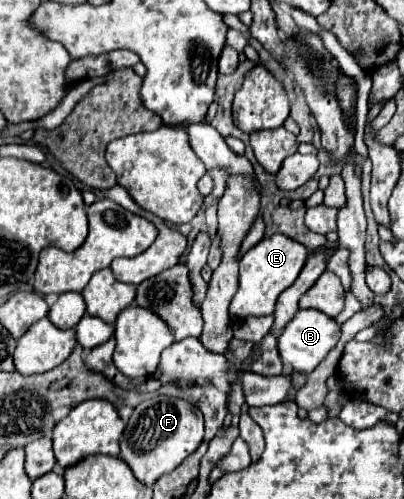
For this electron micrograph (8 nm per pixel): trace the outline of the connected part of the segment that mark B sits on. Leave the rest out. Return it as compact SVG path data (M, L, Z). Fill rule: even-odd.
M299 310L295 314L295 318L277 336L279 356L285 366L293 368L295 372L307 374L307 372L313 372L313 368L317 368L317 364L327 356L327 352L337 344L339 336L341 336L339 324L335 320L331 320L329 316L325 316L323 312Z

